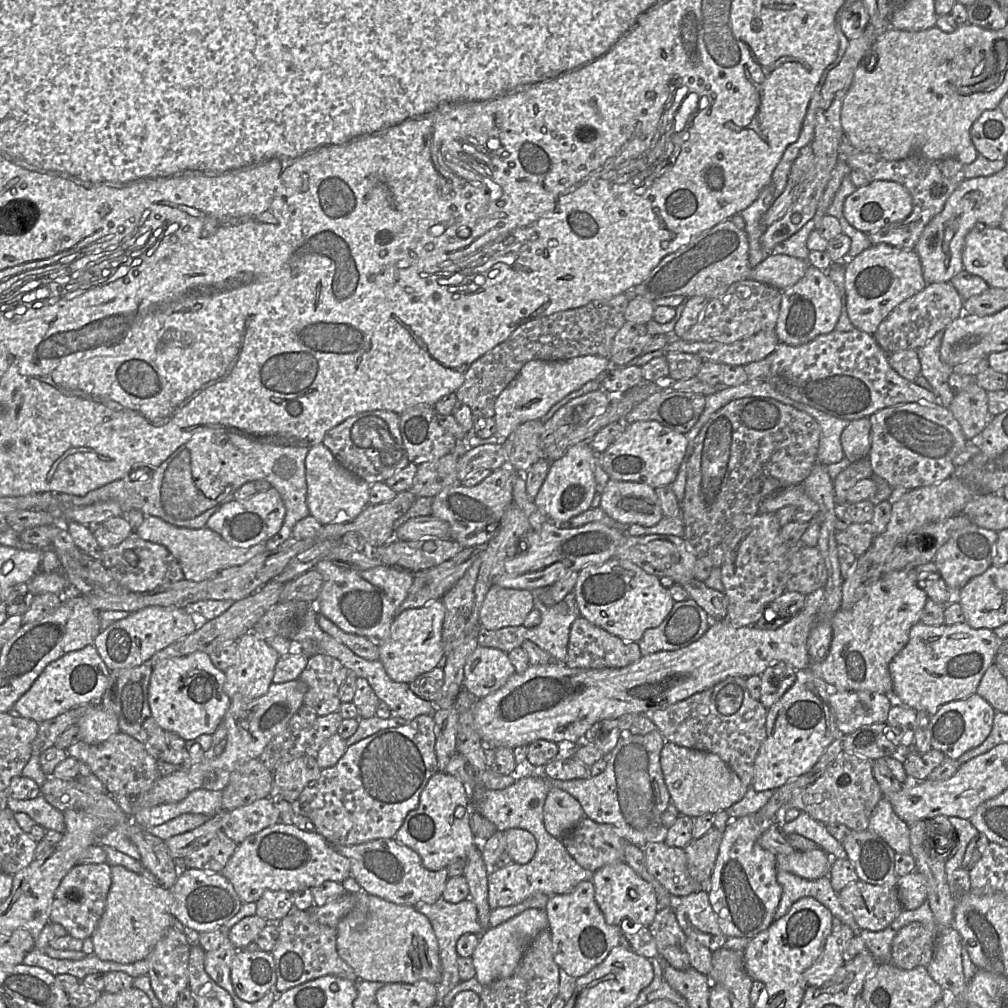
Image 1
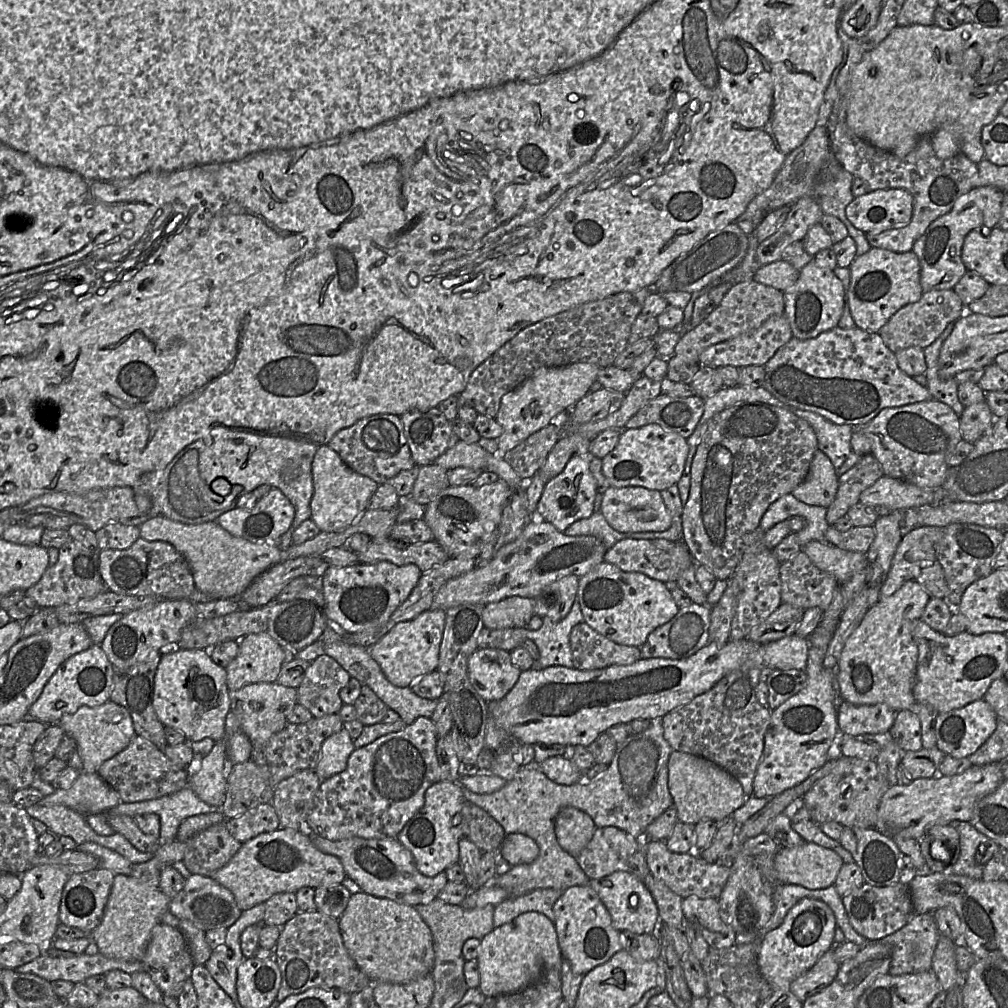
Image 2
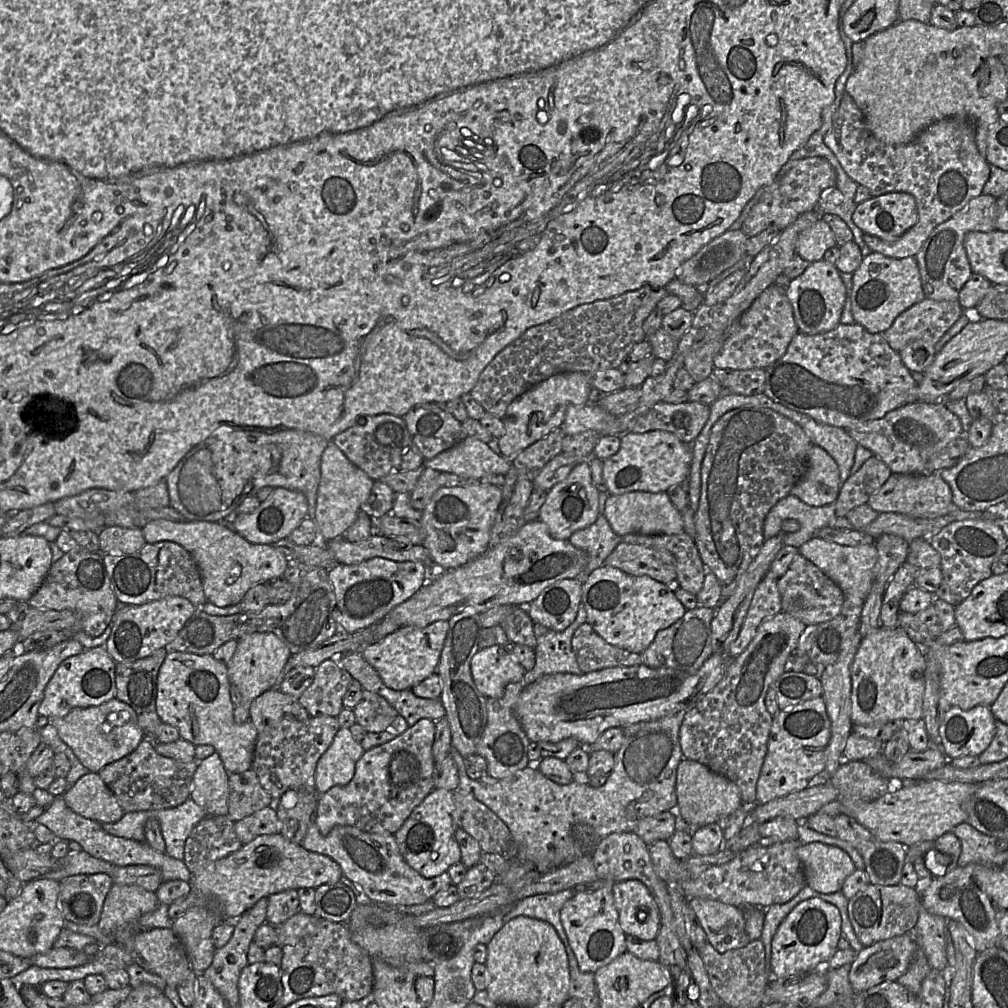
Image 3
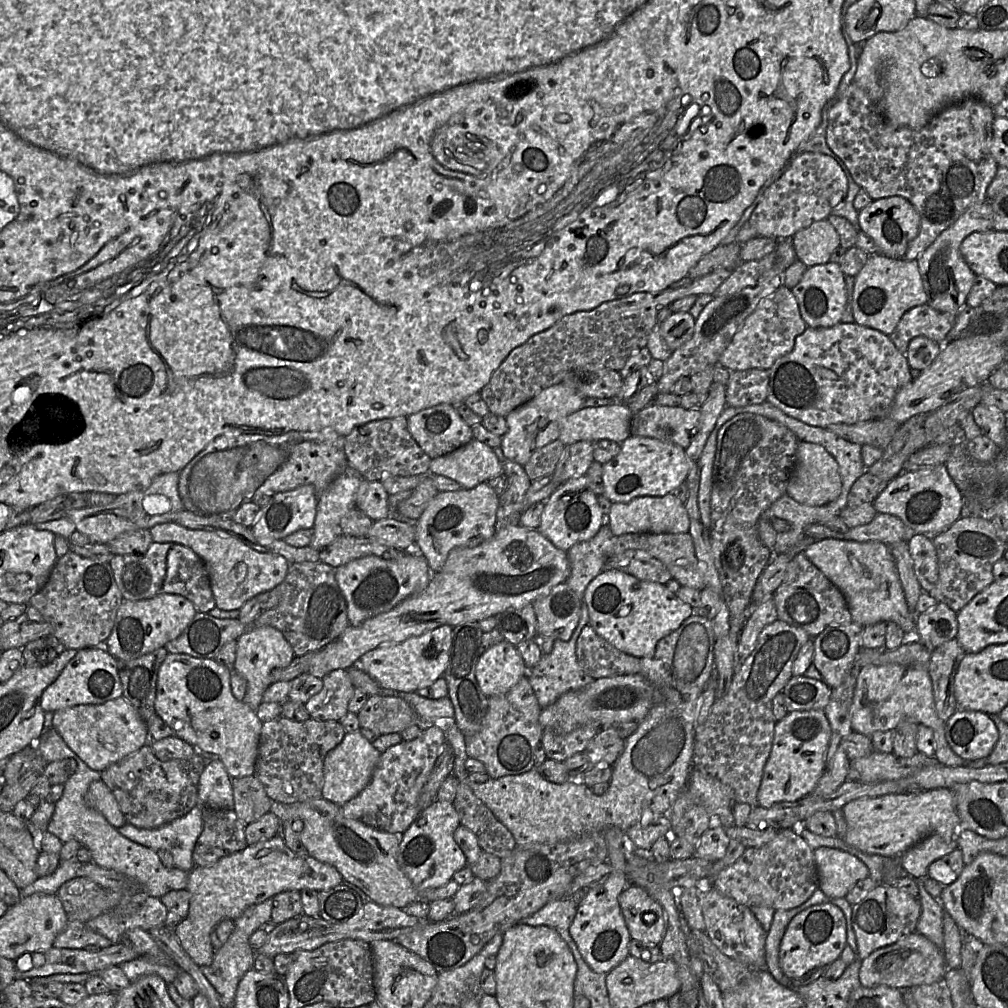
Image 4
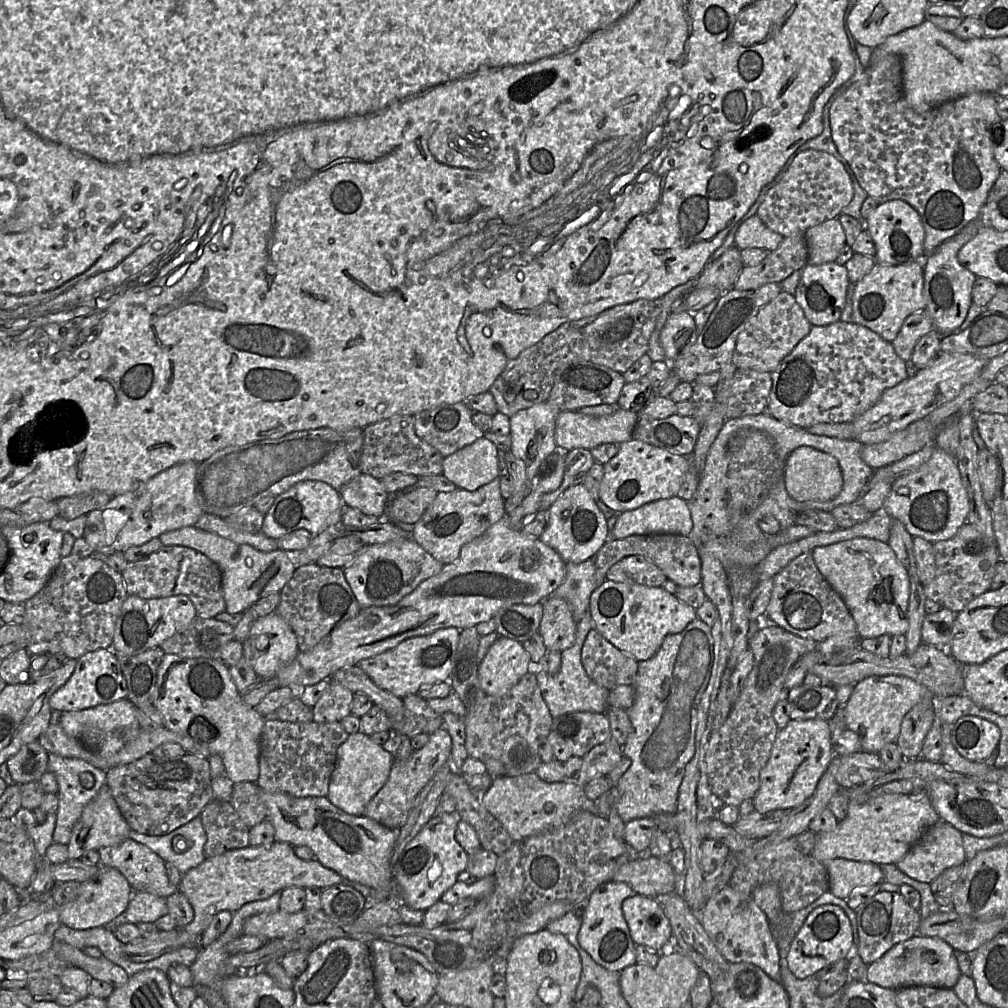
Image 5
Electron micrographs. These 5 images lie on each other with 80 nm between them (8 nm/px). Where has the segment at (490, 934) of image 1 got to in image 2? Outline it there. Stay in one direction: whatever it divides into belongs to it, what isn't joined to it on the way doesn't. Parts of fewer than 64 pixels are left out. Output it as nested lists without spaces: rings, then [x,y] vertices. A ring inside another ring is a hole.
[[[527,911],[495,927],[480,940],[477,955],[479,988],[486,997],[515,993],[534,983],[547,969],[559,970],[561,979],[562,963],[554,923],[540,912]]]

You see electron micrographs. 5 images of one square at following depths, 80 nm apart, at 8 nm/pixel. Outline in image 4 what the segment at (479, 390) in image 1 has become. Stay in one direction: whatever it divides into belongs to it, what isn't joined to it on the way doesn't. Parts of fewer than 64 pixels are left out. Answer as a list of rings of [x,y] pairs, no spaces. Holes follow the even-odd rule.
[[[735,268],[716,269],[678,289],[668,287],[657,293],[638,292],[603,302],[592,310],[563,316],[550,328],[531,336],[508,354],[479,392],[482,399],[491,413],[505,417],[545,388],[562,382],[574,369],[609,368],[620,371],[632,354],[647,346],[649,335],[658,323],[660,309],[689,295],[713,295]]]

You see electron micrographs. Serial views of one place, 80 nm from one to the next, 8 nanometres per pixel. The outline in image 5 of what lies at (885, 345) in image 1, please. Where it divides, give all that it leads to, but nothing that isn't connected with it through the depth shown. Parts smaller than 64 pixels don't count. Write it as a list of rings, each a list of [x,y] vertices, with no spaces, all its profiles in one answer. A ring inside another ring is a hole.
[[[923,309],[905,318],[896,338],[891,343],[897,355],[905,362],[910,362],[917,341],[932,330],[935,330],[933,322]]]

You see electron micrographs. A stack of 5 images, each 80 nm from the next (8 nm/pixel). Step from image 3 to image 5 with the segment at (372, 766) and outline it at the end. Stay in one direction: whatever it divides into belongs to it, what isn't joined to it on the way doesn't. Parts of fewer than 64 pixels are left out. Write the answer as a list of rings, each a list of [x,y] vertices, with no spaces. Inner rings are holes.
[[[445,728],[429,735],[429,740],[421,749],[414,750],[406,760],[394,760],[389,777],[384,786],[366,805],[364,815],[394,831],[406,824],[410,811],[419,793],[424,789],[437,770],[450,762],[452,739]]]

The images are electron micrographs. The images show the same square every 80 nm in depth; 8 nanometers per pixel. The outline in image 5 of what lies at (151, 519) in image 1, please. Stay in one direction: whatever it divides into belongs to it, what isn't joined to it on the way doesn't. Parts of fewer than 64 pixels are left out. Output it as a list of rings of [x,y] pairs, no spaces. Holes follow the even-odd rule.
[[[195,525],[164,532],[159,536],[159,540],[164,546],[180,545],[193,548],[219,566],[222,572],[222,590],[226,612],[230,614],[243,613],[262,597],[275,592],[280,593],[297,567],[294,556],[287,551],[277,549],[263,552],[249,544],[236,543]]]

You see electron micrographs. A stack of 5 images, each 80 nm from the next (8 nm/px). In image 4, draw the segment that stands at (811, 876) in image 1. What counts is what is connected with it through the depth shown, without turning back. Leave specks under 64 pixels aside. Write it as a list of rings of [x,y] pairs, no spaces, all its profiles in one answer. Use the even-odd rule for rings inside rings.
[[[822,846],[813,850],[818,889],[828,897],[843,898],[859,881],[869,876],[867,866],[846,851]]]

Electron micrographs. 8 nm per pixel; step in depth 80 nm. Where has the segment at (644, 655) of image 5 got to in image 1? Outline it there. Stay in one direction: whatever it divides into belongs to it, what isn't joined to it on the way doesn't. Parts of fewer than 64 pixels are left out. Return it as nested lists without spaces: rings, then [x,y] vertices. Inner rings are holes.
[[[612,558],[602,564],[589,565],[578,572],[574,594],[580,616],[590,623],[626,641],[638,642],[647,629],[659,626],[670,613],[674,600],[657,576],[645,572],[629,560]]]

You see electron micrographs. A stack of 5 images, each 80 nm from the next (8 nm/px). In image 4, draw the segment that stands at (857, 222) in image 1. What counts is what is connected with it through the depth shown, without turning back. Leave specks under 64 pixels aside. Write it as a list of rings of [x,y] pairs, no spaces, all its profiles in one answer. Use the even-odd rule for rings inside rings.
[[[891,196],[873,200],[858,212],[860,229],[871,237],[880,253],[890,258],[904,258],[909,243],[920,229],[920,217],[915,207],[902,196]]]

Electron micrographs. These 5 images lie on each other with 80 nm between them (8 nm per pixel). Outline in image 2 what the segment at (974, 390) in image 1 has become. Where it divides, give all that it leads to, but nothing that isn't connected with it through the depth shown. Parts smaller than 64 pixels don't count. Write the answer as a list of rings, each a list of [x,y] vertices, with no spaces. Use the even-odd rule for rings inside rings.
[[[986,400],[964,407],[959,416],[962,439],[974,444],[990,429],[994,419]]]

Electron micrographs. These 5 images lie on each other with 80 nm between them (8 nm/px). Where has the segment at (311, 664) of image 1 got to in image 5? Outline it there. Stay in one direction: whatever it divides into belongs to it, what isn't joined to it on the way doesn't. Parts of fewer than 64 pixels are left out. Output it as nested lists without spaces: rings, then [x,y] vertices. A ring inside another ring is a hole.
[[[330,680],[320,699],[312,707],[313,721],[317,723],[341,722],[351,713],[354,693],[341,684]]]

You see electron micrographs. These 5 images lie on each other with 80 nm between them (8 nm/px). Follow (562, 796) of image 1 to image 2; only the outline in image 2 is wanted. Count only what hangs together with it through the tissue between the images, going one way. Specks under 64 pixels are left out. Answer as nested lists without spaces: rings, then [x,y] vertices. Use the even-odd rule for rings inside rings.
[[[575,807],[562,808],[555,819],[555,834],[560,846],[575,858],[592,839],[595,830],[592,818]]]

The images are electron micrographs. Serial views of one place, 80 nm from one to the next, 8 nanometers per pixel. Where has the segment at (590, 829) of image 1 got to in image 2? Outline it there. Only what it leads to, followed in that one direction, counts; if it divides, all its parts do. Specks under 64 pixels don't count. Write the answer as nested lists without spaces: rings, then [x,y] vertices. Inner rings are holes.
[[[596,827],[594,835],[576,860],[590,879],[597,879],[616,871],[626,871],[643,879],[650,874],[641,838],[633,837],[625,831],[613,827]]]

